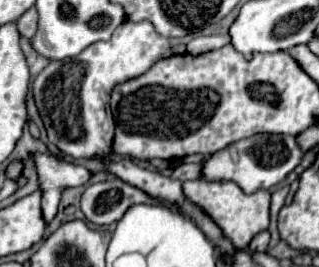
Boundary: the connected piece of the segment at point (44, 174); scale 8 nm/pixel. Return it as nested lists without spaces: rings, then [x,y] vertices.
[[[33,152],[31,160],[35,162],[39,190],[43,192],[43,198],[41,198],[43,216],[45,216],[45,222],[51,222],[53,216],[57,214],[61,192],[67,188],[85,184],[89,180],[91,172],[81,164],[67,162],[53,154]]]

